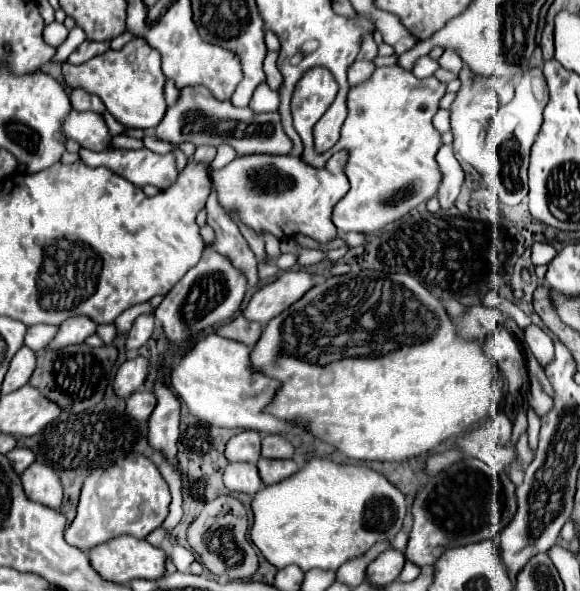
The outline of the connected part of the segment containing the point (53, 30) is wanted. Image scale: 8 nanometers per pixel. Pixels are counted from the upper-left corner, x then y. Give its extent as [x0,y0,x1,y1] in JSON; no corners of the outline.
[43,22,69,46]

